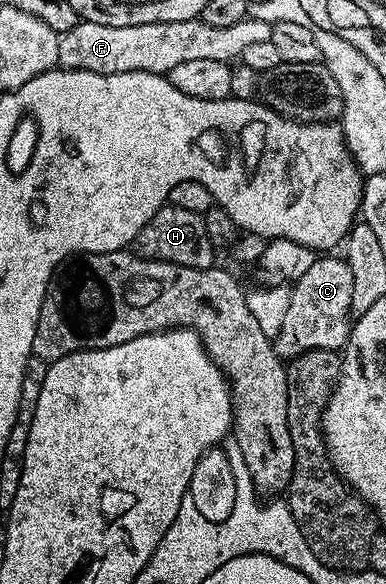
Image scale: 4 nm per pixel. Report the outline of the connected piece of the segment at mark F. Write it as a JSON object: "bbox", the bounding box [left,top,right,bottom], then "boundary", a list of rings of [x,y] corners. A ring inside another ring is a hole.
{"bbox":[58,17,271,75],"boundary":[[[199,17],[197,19],[189,19],[188,21],[164,21],[163,23],[145,23],[144,25],[100,25],[96,21],[80,21],[72,29],[61,32],[58,37],[58,67],[64,71],[87,71],[88,73],[136,73],[137,71],[147,71],[148,73],[156,73],[157,75],[166,75],[172,69],[176,69],[176,65],[180,65],[183,61],[200,61],[206,58],[208,61],[224,61],[230,63],[237,60],[244,53],[244,49],[260,41],[268,41],[270,39],[271,24],[260,21],[259,19],[244,18],[236,21],[236,25],[208,25]]]}

